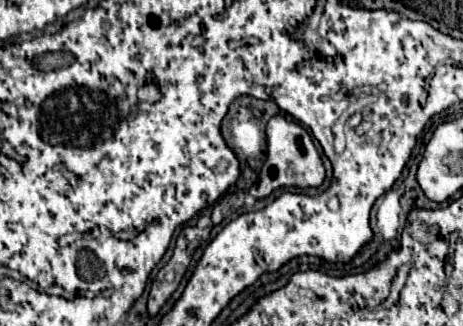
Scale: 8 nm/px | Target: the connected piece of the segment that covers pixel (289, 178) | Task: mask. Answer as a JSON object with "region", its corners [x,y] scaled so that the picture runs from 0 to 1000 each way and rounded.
{"region":[[[596,353],[575,383],[575,439],[579,439],[579,469],[575,469],[575,494],[566,506],[557,561],[536,586],[536,592],[549,592],[549,604],[575,604],[596,574],[687,574],[700,555],[704,525],[700,525],[695,488],[665,402],[652,383],[635,371],[618,371],[613,359]]]}

